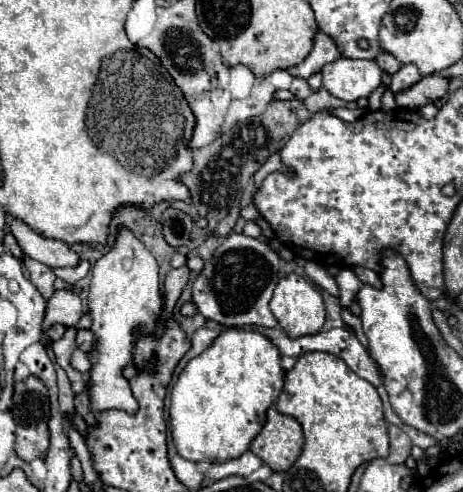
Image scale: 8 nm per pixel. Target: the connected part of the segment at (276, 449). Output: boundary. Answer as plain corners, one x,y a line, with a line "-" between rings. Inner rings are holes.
271,406
267,410
267,422
263,426
263,430
259,432
259,436
251,442
251,452
255,456
259,456
267,466
271,466
275,472
285,472
301,454
303,450
303,430
301,424
287,414
281,414
275,406

